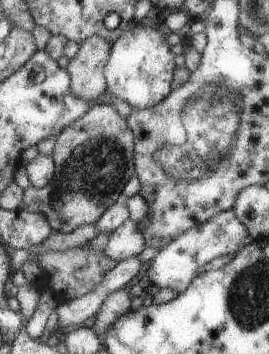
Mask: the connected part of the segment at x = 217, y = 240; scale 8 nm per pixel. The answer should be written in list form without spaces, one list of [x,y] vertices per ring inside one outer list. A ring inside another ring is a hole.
[[[233,208],[222,211],[200,226],[179,234],[167,246],[162,247],[156,257],[149,261],[150,266],[145,267],[146,277],[152,281],[151,284],[160,288],[169,287],[180,294],[188,289],[193,279],[196,279],[199,268],[215,257],[237,253],[244,246],[244,239],[249,235],[248,228]]]

